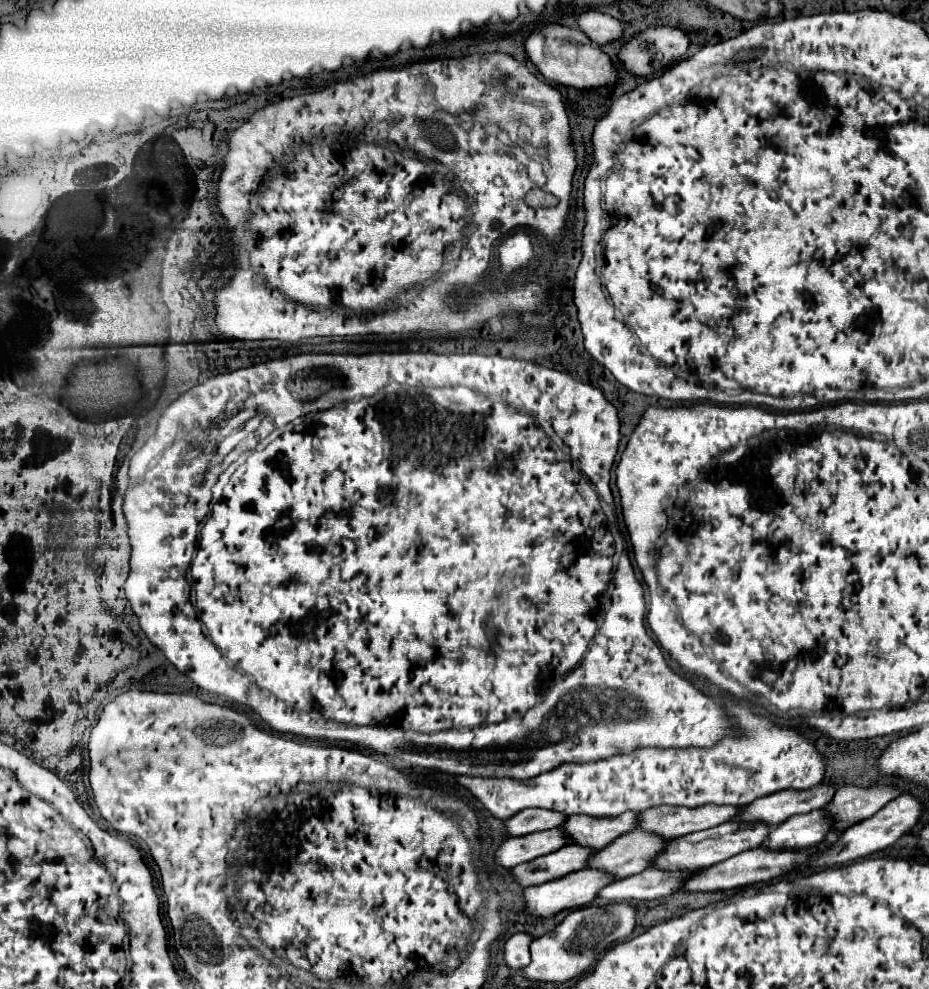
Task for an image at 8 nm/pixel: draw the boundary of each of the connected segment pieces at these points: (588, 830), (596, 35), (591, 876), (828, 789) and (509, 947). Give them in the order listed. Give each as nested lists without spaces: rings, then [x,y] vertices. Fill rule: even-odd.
[[[623,812],[619,816],[569,816],[565,822],[565,832],[577,844],[591,848],[605,848],[617,836],[631,832],[639,826],[639,812]]]
[[[585,12],[579,18],[579,28],[599,46],[607,42],[617,42],[625,36],[625,24],[613,16],[599,12]]]
[[[583,868],[583,870],[571,872],[571,874],[563,876],[563,878],[557,878],[557,880],[539,884],[539,886],[525,888],[527,912],[533,918],[549,918],[549,916],[555,916],[557,912],[561,912],[565,908],[581,908],[581,906],[587,906],[593,900],[597,900],[599,892],[605,886],[609,886],[611,882],[613,882],[613,876],[609,876],[609,872],[601,872],[601,870],[595,870],[595,868]]]
[[[819,784],[809,792],[775,792],[773,796],[763,796],[761,800],[745,806],[745,812],[737,816],[737,822],[767,822],[777,826],[795,814],[807,814],[811,810],[825,808],[833,796],[835,788],[831,784]]]
[[[527,932],[521,934],[513,934],[507,944],[505,944],[505,962],[509,968],[513,970],[521,970],[529,964],[531,954],[529,954],[529,946],[533,942],[533,936]]]

